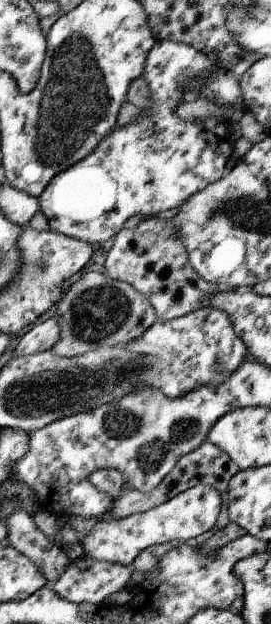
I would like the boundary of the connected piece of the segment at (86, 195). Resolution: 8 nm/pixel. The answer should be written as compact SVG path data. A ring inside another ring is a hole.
M169 40L157 41L142 73L150 89L153 104L142 110L144 115L140 115L137 122L110 133L100 142L99 149L73 164L65 172L58 173L47 184L38 200L41 202L40 211L47 218L50 230L90 242L93 247L107 246L129 217L137 213L151 217L167 209L179 207L194 194L221 180L226 175L227 161L233 155L233 145L236 144L231 133L231 121L218 117L207 119L203 123L187 122L177 114L177 105L189 99L190 92L185 92L182 85L189 78L210 76L217 68L217 62L195 49L195 46Z

